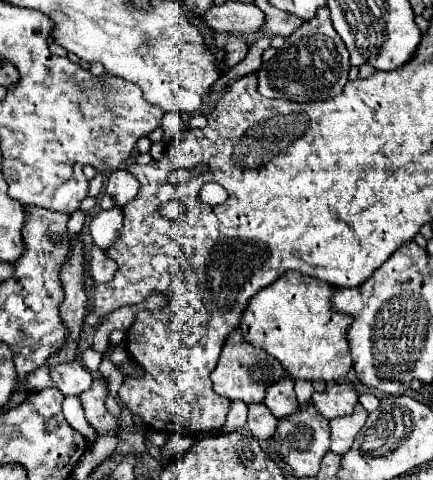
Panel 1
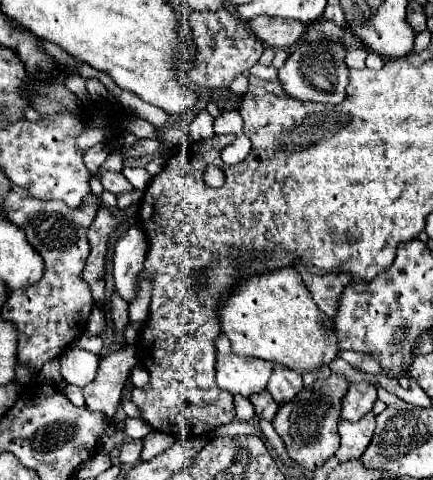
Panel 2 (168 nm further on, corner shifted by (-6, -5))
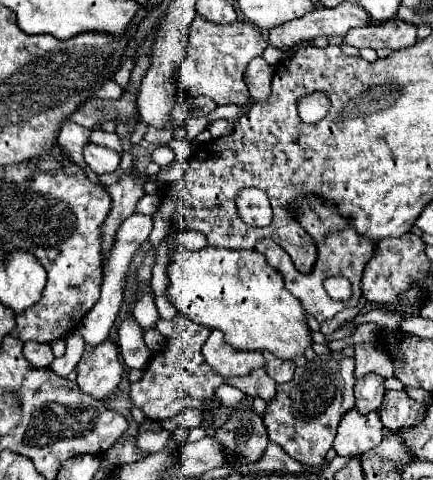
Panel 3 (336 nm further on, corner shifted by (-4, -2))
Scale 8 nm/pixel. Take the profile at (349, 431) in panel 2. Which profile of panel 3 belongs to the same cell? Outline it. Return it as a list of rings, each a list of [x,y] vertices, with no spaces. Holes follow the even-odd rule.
[[[351,409],[341,417],[333,449],[337,451],[337,455],[361,455],[379,445],[383,435],[385,433],[379,413],[361,415]]]

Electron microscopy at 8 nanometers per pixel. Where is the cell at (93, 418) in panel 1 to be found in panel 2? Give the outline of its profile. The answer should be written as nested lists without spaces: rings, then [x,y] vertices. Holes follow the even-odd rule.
[[[123,348],[121,352],[111,352],[101,358],[99,370],[95,380],[89,386],[83,386],[85,406],[89,410],[99,410],[107,416],[115,416],[115,410],[119,406],[121,390],[125,386],[125,380],[135,366],[135,350]]]

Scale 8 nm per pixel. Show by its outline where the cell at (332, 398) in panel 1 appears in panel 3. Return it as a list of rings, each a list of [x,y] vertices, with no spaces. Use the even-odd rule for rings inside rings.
[[[369,373],[363,379],[357,379],[355,383],[355,409],[361,415],[367,415],[371,411],[377,411],[383,403],[383,377]]]

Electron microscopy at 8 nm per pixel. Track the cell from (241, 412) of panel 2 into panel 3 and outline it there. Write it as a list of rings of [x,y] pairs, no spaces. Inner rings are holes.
[[[221,385],[217,389],[217,395],[219,395],[219,401],[225,405],[225,407],[243,407],[247,403],[247,397],[245,393],[241,393],[237,387],[231,387],[231,385]]]

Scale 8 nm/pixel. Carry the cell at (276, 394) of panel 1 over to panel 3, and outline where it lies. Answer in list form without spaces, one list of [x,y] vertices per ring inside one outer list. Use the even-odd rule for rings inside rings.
[[[265,351],[263,355],[265,355],[265,371],[269,373],[271,379],[275,379],[277,383],[287,383],[289,379],[293,379],[293,371],[295,371],[295,363],[293,361],[277,359],[269,351]]]

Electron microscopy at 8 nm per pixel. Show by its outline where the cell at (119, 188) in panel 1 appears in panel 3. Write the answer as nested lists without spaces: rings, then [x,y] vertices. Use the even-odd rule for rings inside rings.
[[[87,145],[83,155],[85,155],[87,165],[89,165],[97,175],[117,171],[119,161],[121,161],[121,157],[119,157],[117,153],[113,153],[111,149],[99,147],[99,145]]]

